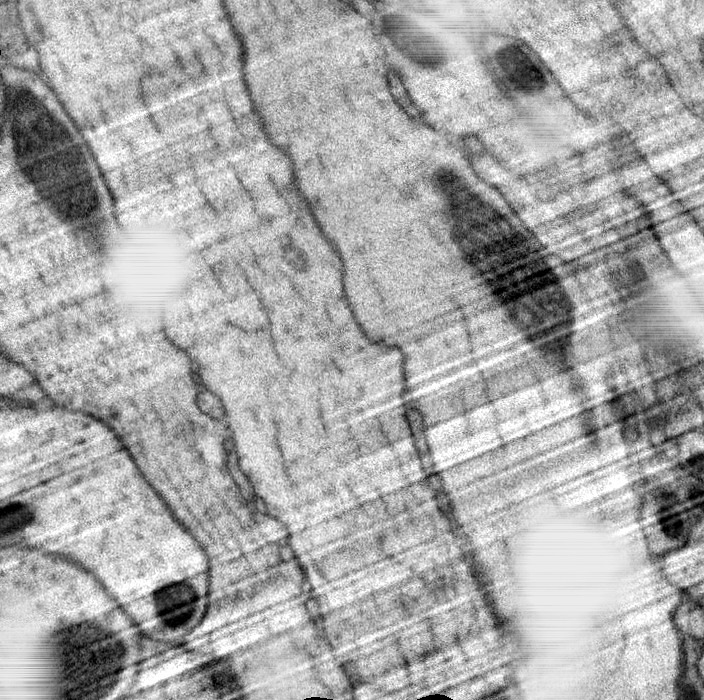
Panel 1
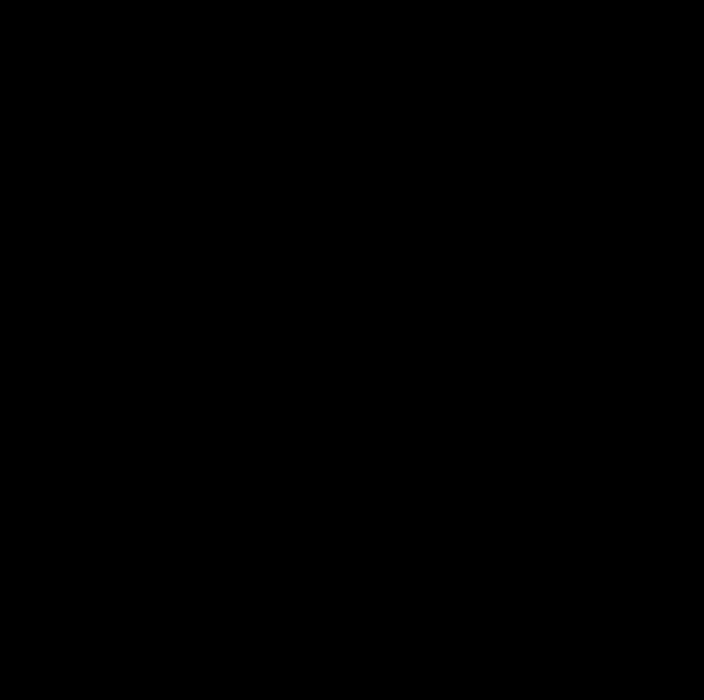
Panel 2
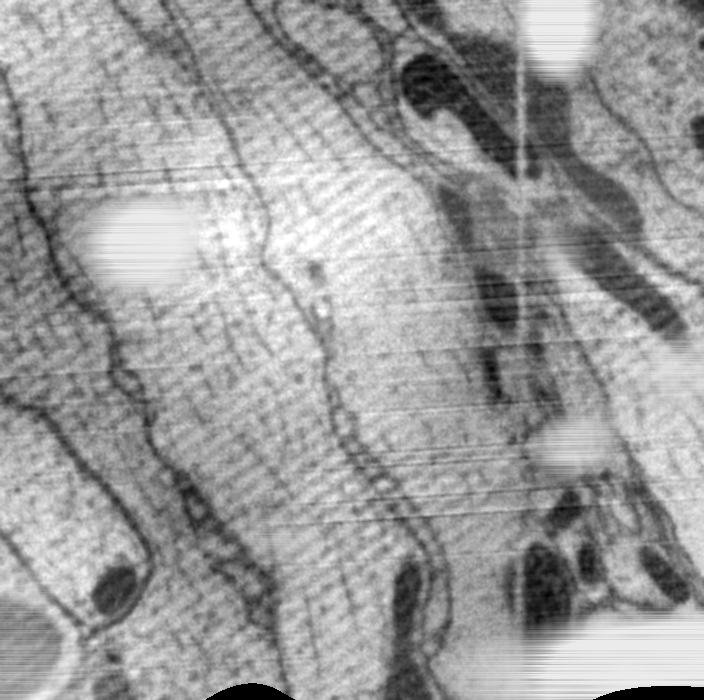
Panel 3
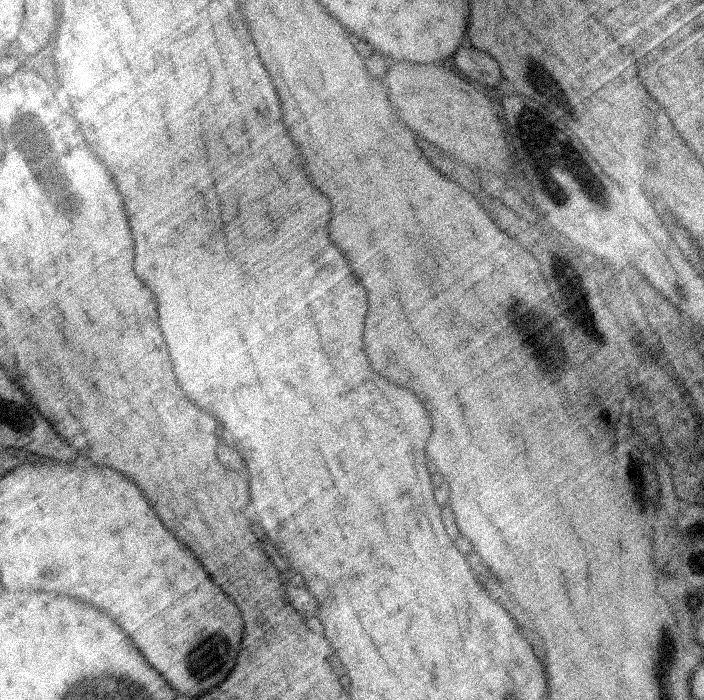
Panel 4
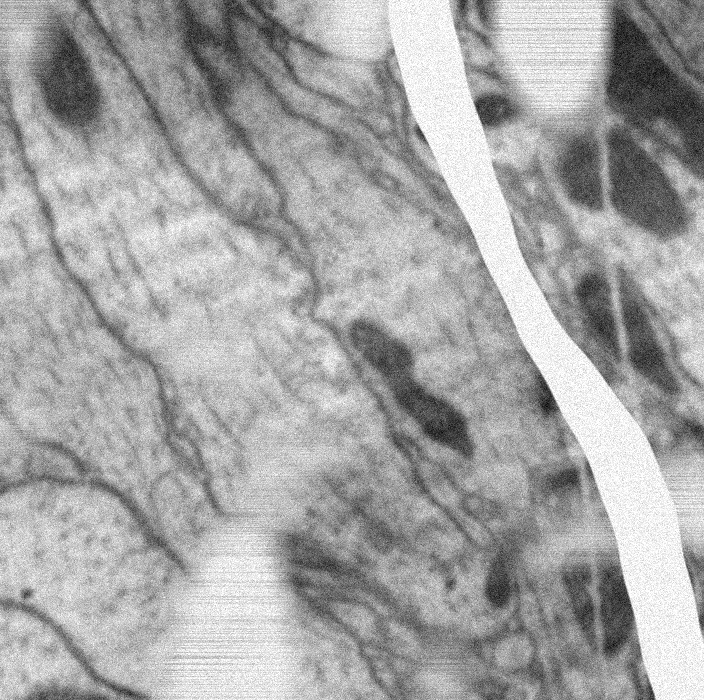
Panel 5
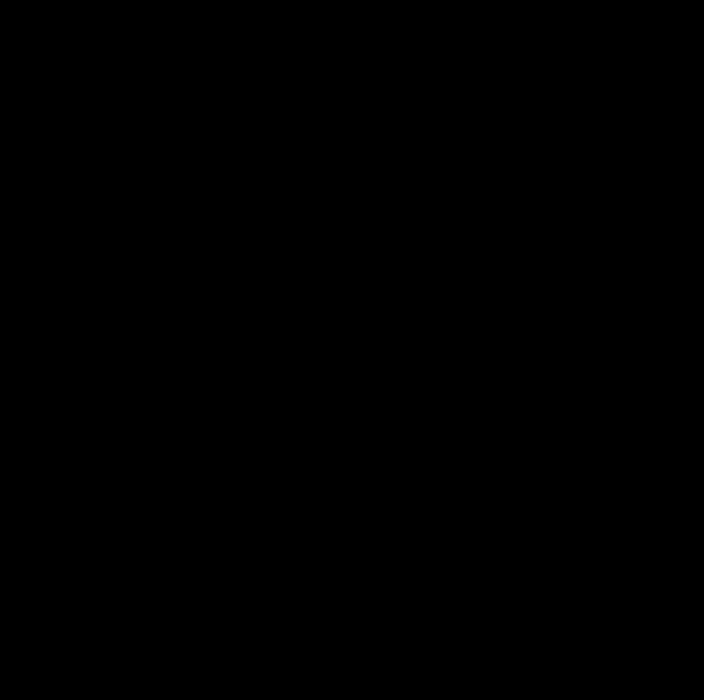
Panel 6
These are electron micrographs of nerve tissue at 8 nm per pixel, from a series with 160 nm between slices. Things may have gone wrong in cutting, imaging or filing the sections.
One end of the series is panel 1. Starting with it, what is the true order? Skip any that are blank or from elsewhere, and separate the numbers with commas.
1, 4, 3, 5

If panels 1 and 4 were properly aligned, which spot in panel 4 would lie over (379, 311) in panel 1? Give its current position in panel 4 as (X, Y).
(403, 375)

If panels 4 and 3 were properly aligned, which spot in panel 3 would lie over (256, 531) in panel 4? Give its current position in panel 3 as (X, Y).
(151, 472)

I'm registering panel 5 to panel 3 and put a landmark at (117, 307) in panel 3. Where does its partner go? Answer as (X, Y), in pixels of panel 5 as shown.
(166, 385)

